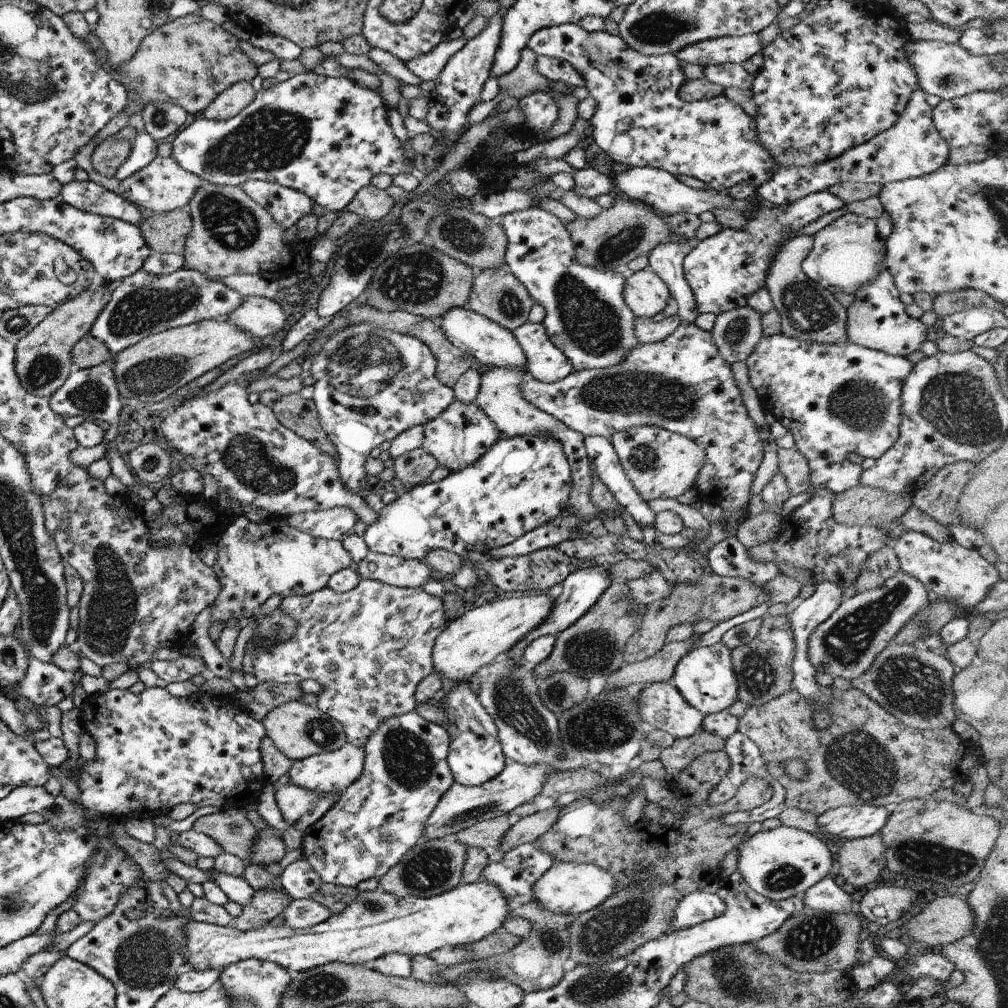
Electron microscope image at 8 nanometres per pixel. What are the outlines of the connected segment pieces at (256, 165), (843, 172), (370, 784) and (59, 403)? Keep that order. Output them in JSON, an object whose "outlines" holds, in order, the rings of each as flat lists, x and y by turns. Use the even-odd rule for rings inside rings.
{"outlines":[[[306,71,300,75,295,75,285,82,279,82,275,86,267,90,261,89,255,93,255,98,251,100,236,116,225,121,213,121,205,119,197,119,191,122,187,128,183,128,177,133,173,142,171,142,171,157,173,161,183,168,186,172,195,174,203,182,212,183,213,185,230,185,238,186,249,180,268,181,279,184,280,186,301,192,304,196,319,205,323,212,339,213,351,200,353,196,365,186,370,184,370,179,380,173,386,173,389,177,399,173,407,173,413,168,412,161,406,161,402,147,396,142,392,131,386,120,386,106,381,102,379,91,375,92,363,86,359,86,357,82,352,82,347,78,335,78,322,76]],[[915,88,907,100,907,105,899,119,887,131,881,132,867,140,860,146,849,148,843,155,835,159,821,162,820,164,808,165,807,167,779,167,776,168,767,182,756,188,756,200,768,206,783,206,791,204,799,198,809,194,826,190,832,185,855,182,855,183,877,183,879,185,898,182,909,178,918,178,934,172,937,168,948,163,948,145,939,137,932,124,932,108,925,103,926,94,923,90]],[[411,711,401,716,391,716,375,728,363,746,363,770,359,778,338,795,338,800,327,809,311,827,303,832,301,852,303,859,319,876,321,883,355,887,359,882,374,878,379,880,389,868,399,863,403,854,423,839,423,824,439,798,454,783,447,766,449,734,427,722]],[[110,358,98,366,69,373,65,383,59,386,47,400,51,412,63,419,81,416,84,420,98,422,102,425,115,425,119,420,119,412,125,403,117,392,113,372,111,372]]]}

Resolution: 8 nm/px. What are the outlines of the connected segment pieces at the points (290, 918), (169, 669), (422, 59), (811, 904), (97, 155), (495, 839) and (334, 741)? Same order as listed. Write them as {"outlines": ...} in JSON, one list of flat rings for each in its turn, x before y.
{"outlines":[[[309,898,291,899,280,914,284,925,297,929,316,926,331,915,325,906]],[[185,655,171,661,155,660,146,666,167,684,189,680,191,676,196,674,208,675,205,662,199,655,196,657]],[[459,36,457,39,443,40,427,54,415,56,413,60,404,62,405,68,411,71,421,81,433,81,439,75,445,62,467,44,467,38]],[[833,874,813,884,801,896,804,907,822,912,847,912,852,908,852,899,834,882]],[[107,137,100,144,96,144,93,154,91,154,91,168,100,176,106,178,114,176,117,168,129,156,130,146,133,144,129,140]],[[508,814,483,820,459,830,456,833,457,842,465,847,478,847,490,852,499,847,503,834,510,828,511,824,511,816]],[[299,699,274,707,265,714,260,724,264,729,264,736,267,736,275,745,275,748,289,760,303,760,312,755,337,750,343,744,346,744,339,722,324,715,316,707,303,704]]]}

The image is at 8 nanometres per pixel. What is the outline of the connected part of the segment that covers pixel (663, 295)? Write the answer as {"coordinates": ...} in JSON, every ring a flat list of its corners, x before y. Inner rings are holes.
{"coordinates":[[645,268,623,282,623,303,634,318,651,318,661,312,669,298,665,282,655,272]]}

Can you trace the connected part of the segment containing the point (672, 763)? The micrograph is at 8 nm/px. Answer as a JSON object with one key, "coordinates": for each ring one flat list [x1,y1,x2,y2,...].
{"coordinates":[[702,729,688,738,675,739,669,746,660,750,658,762,665,770,664,781,674,779,677,774,695,758,711,751,722,751,724,741]]}

